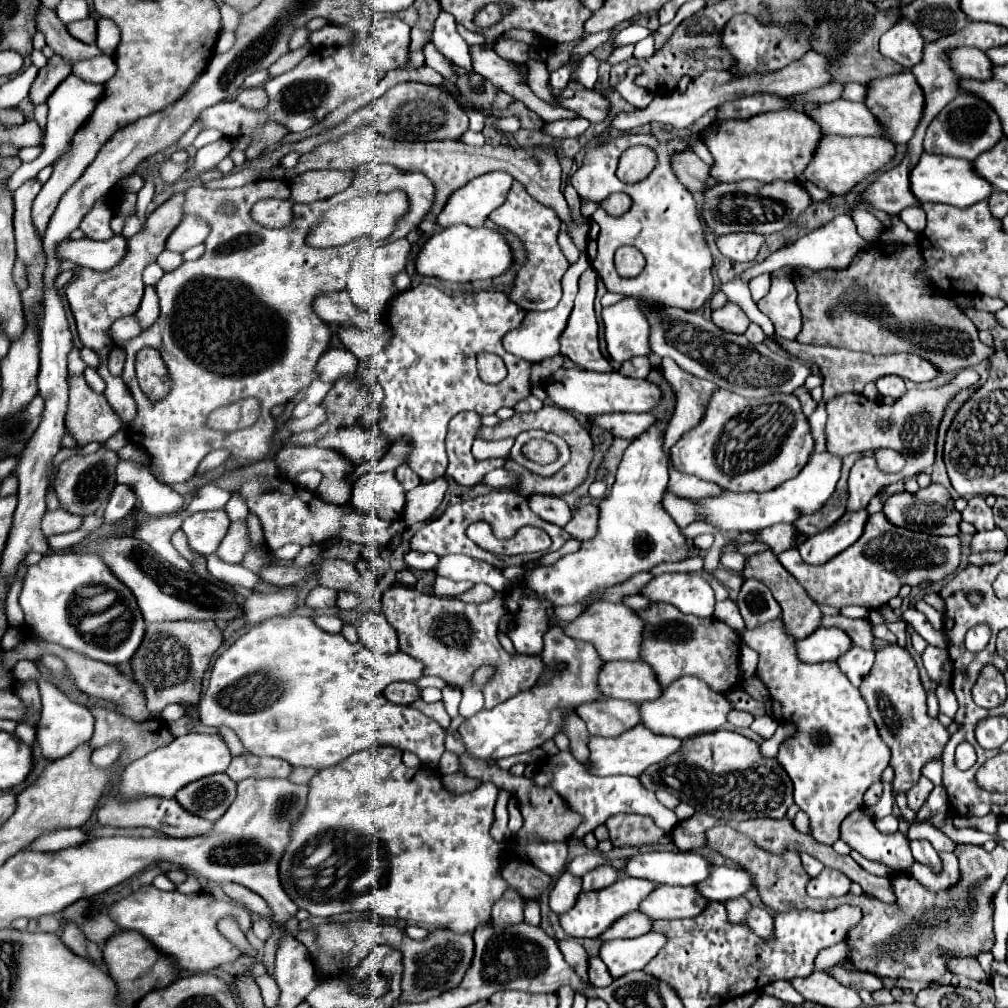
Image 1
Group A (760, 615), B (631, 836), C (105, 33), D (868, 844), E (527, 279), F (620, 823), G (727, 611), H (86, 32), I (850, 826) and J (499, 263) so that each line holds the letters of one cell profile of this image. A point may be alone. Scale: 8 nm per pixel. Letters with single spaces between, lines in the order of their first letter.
A
B F
C
D I
E
G
H
J

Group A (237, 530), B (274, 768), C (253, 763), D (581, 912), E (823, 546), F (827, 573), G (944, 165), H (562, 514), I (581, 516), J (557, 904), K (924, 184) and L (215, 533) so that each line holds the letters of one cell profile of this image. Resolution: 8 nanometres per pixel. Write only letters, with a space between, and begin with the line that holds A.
A
B C
D
E
F
G K
H
I
J
L

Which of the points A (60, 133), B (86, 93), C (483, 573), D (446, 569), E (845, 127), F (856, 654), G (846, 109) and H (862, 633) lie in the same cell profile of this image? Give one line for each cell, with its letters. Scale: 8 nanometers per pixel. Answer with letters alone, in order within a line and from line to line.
A B
C D
E G
F
H

